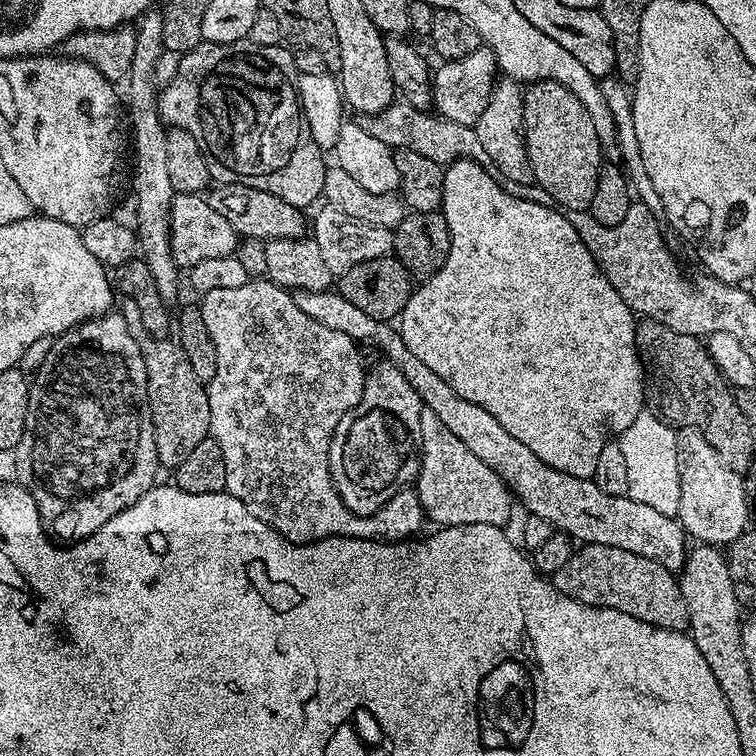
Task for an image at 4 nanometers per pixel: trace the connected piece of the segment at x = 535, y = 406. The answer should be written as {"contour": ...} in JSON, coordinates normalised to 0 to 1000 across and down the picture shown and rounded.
{"contour":[[[603,212],[589,221],[585,262],[585,284],[595,304],[595,336],[587,351],[574,364],[565,366],[557,374],[561,376],[557,381],[554,377],[546,385],[529,413],[526,438],[532,452],[537,452],[542,468],[549,468],[557,479],[563,479],[563,484],[569,484],[569,489],[574,489],[579,500],[595,505],[595,511],[601,511],[601,516],[606,516],[606,521],[611,521],[616,532],[627,532],[627,537],[648,542],[648,548],[653,548],[653,553],[664,558],[667,567],[680,574],[685,585],[701,590],[701,595],[706,595],[706,601],[712,601],[717,611],[731,614],[734,619],[745,619],[755,630],[787,631],[796,590],[819,578],[828,563],[833,563],[833,558],[839,558],[839,553],[844,553],[844,548],[854,540],[852,485],[847,483],[847,471],[841,467],[843,419],[836,407],[823,399],[823,389],[817,389],[817,384],[807,378],[802,362],[796,362],[791,347],[780,336],[780,331],[775,331],[775,320],[765,315],[765,304],[759,304],[745,279],[724,269],[713,270],[697,262],[685,262],[681,253],[668,247],[639,216],[628,212]]]}

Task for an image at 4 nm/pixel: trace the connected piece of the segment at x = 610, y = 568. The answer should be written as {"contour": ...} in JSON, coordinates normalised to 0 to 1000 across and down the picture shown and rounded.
{"contour":[[[774,720],[763,724],[754,741],[741,754],[730,759],[728,766],[731,775],[743,786],[782,804],[823,807],[823,812],[833,812],[833,817],[844,817],[844,823],[854,823],[866,831],[880,831],[893,836],[909,832],[907,791],[902,791],[898,766],[890,757],[881,754],[881,749],[876,749],[860,738],[849,738],[849,733],[833,733],[833,728],[817,728],[817,722]]]}

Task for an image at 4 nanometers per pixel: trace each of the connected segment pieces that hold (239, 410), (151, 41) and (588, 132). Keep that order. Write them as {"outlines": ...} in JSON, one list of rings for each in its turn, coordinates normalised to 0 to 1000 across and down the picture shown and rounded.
{"outlines":[[[[329,368],[320,378],[310,378],[310,384],[278,384],[269,388],[267,399],[262,406],[267,415],[267,426],[272,426],[272,437],[283,452],[286,464],[286,488],[283,500],[274,504],[275,530],[278,532],[278,577],[294,590],[294,606],[299,606],[299,649],[303,656],[315,659],[352,696],[368,701],[368,706],[377,709],[384,717],[390,720],[414,720],[418,714],[437,712],[438,709],[463,709],[468,714],[507,714],[509,717],[522,717],[525,714],[538,714],[552,708],[560,693],[563,693],[561,671],[556,667],[556,660],[550,657],[549,649],[530,648],[516,663],[516,669],[503,669],[496,673],[493,683],[471,683],[467,673],[460,672],[452,659],[444,651],[444,644],[437,627],[434,615],[434,597],[442,569],[447,563],[450,554],[464,545],[468,537],[479,526],[481,515],[481,499],[484,496],[484,481],[476,478],[478,462],[471,451],[464,450],[452,437],[435,437],[433,431],[426,431],[426,426],[415,426],[410,415],[399,415],[394,410],[388,388],[380,381],[369,381],[368,377],[353,368]]],[[[197,13],[184,22],[180,38],[180,60],[177,61],[177,82],[172,87],[169,99],[163,107],[161,132],[169,136],[169,153],[175,157],[175,190],[180,194],[180,234],[175,238],[175,249],[180,253],[180,296],[177,306],[183,319],[184,332],[198,352],[198,362],[204,362],[204,373],[209,378],[209,389],[218,399],[228,399],[233,392],[233,385],[241,376],[241,360],[234,354],[230,341],[228,340],[228,327],[225,325],[225,278],[228,276],[228,261],[230,258],[225,246],[225,229],[220,216],[220,183],[217,181],[220,165],[212,157],[212,148],[206,143],[209,131],[209,112],[204,104],[206,99],[206,78],[212,70],[218,67],[214,53],[214,26],[216,20],[210,15]]],[[[731,106],[700,111],[692,118],[692,124],[693,187],[698,194],[705,239],[731,271],[751,280],[778,279],[780,267],[786,267],[796,216],[796,192],[791,172],[786,172],[780,146],[775,146],[749,114]]]]}

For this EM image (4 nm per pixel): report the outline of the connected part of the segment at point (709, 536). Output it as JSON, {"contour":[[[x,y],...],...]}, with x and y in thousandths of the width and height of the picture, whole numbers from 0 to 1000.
{"contour":[[[902,566],[896,570],[897,585],[897,638],[902,643],[902,659],[897,659],[897,687],[917,716],[943,722],[962,722],[971,717],[991,697],[989,671],[992,663],[984,651],[984,636],[980,626],[966,622],[955,606],[950,606],[950,595],[934,585],[934,579],[923,569]]]}

